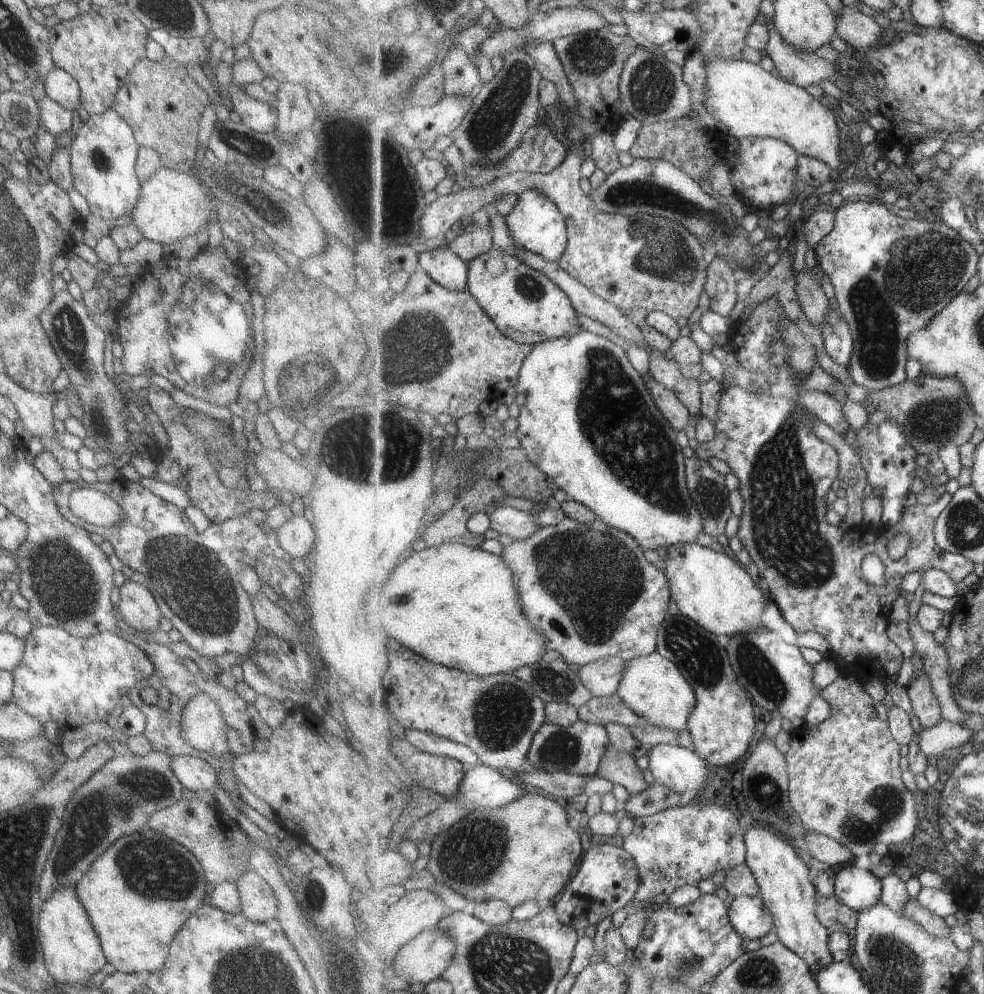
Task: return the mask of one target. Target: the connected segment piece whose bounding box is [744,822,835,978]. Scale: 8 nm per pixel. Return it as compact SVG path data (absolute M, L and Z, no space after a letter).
M756 822L751 830L745 832L748 846L747 866L755 874L759 892L774 918L777 940L789 947L808 962L813 976L831 965L834 954L830 949L831 931L820 921L817 914L819 894L814 882L813 870L806 862L806 855L797 856L793 845L779 834L767 830Z

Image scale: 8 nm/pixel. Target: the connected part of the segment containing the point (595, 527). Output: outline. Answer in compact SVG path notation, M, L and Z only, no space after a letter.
M566 517L557 525L542 526L534 535L526 539L516 539L513 543L503 548L500 554L511 566L516 574L516 585L520 592L520 601L525 614L532 620L534 625L545 631L548 636L548 649L555 650L560 656L572 666L583 665L600 661L604 658L619 657L630 661L632 658L649 656L658 650L658 637L664 622L669 617L669 606L671 606L672 589L669 586L668 577L657 570L647 558L645 552L633 536L625 531L609 526L601 520L594 523L582 523L578 520Z

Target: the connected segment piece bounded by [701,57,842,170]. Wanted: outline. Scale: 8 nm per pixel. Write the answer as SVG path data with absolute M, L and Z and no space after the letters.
M715 57L701 66L706 71L707 112L727 125L729 135L785 139L798 154L816 158L832 170L841 166L841 136L835 110L823 106L797 83L773 76L760 65Z

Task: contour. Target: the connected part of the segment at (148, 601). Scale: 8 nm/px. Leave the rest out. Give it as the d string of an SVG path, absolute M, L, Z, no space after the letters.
M125 580L115 590L114 603L123 621L136 631L153 632L158 628L162 614L144 584Z

